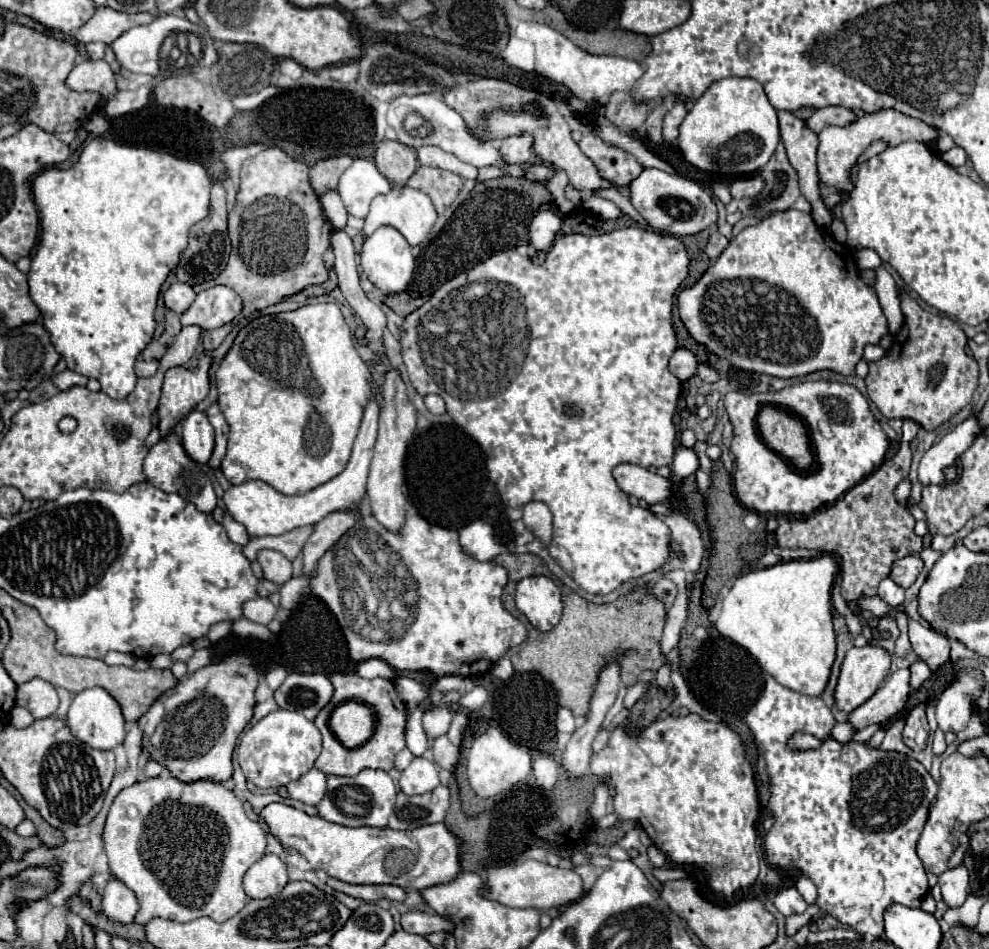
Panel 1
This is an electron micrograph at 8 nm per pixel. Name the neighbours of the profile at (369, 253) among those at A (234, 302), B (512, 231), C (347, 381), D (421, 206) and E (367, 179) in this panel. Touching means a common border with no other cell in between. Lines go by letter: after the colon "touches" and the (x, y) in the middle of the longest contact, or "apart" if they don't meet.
A: apart
B: touches (413, 272)
C: apart
D: touches (396, 230)
E: apart

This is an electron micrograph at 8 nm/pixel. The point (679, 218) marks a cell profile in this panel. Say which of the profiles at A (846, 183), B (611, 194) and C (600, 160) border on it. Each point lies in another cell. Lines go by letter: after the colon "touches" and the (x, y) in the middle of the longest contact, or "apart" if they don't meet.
A: apart
B: touches (639, 212)
C: touches (635, 178)

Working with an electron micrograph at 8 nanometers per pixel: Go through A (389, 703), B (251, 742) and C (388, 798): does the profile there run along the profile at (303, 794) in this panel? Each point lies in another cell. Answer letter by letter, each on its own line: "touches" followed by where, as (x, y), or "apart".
A: touches (320, 770)
B: touches (300, 777)
C: touches (325, 791)

